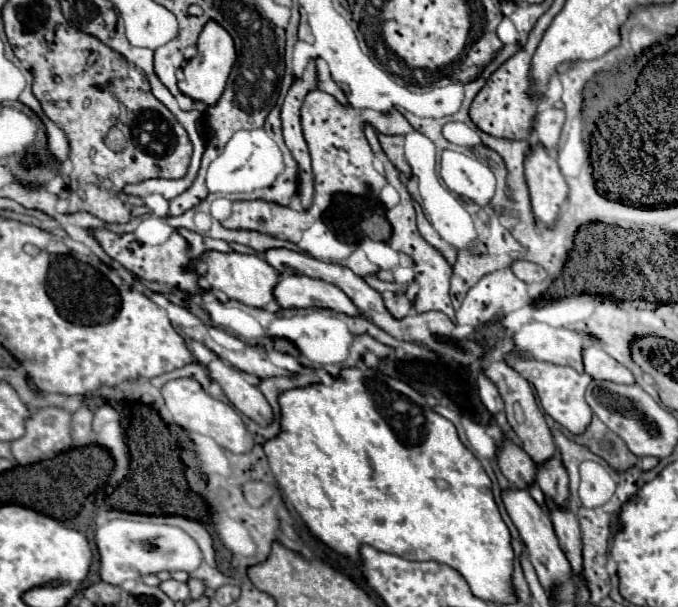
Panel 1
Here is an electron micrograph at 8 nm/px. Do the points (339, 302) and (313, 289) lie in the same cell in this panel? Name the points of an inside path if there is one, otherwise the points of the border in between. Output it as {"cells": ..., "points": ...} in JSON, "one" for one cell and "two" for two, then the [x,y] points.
{"cells":"one","points":[[327,296]]}

